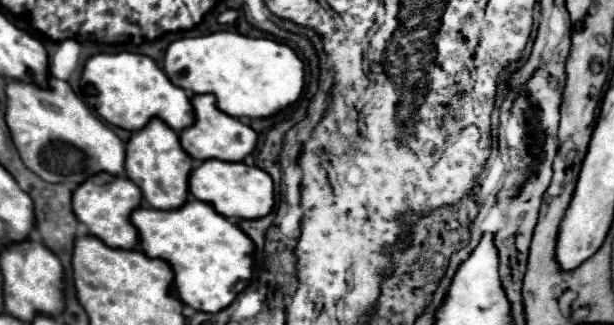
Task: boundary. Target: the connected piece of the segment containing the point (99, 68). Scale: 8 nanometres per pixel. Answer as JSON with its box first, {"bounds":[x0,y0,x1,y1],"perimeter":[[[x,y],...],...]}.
{"bounds":[80,53,194,131],"perimeter":[[[98,53],[92,55],[80,77],[82,99],[88,107],[92,107],[98,117],[108,121],[114,127],[138,131],[146,121],[158,117],[174,131],[182,131],[194,123],[194,111],[186,91],[172,85],[170,79],[162,73],[162,69],[146,55],[138,53]]]}

